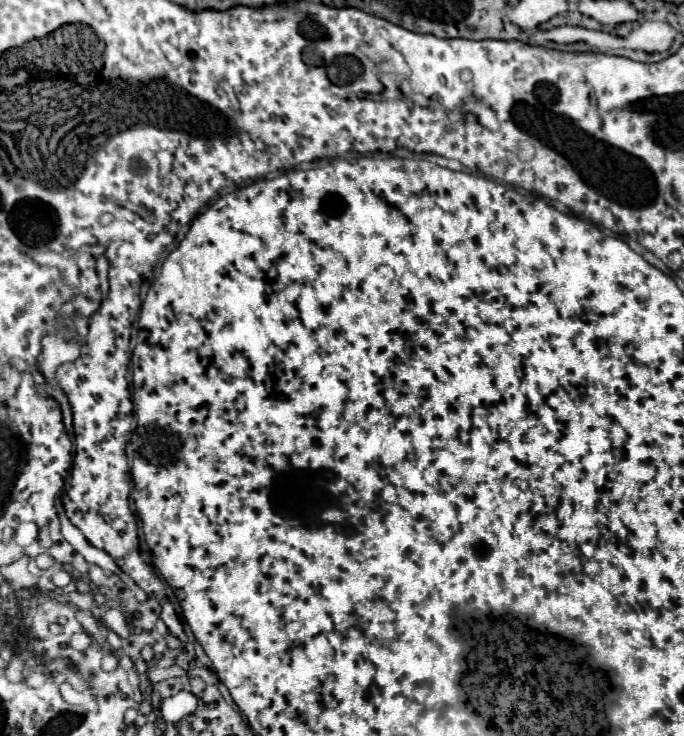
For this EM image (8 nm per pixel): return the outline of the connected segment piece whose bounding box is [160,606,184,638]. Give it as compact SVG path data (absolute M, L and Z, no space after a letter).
M170 606L162 608L160 618L166 622L166 626L168 626L170 634L174 634L174 636L178 636L178 638L182 638L182 636L184 636L184 630L182 630L182 624L180 624L180 616L178 616Z

